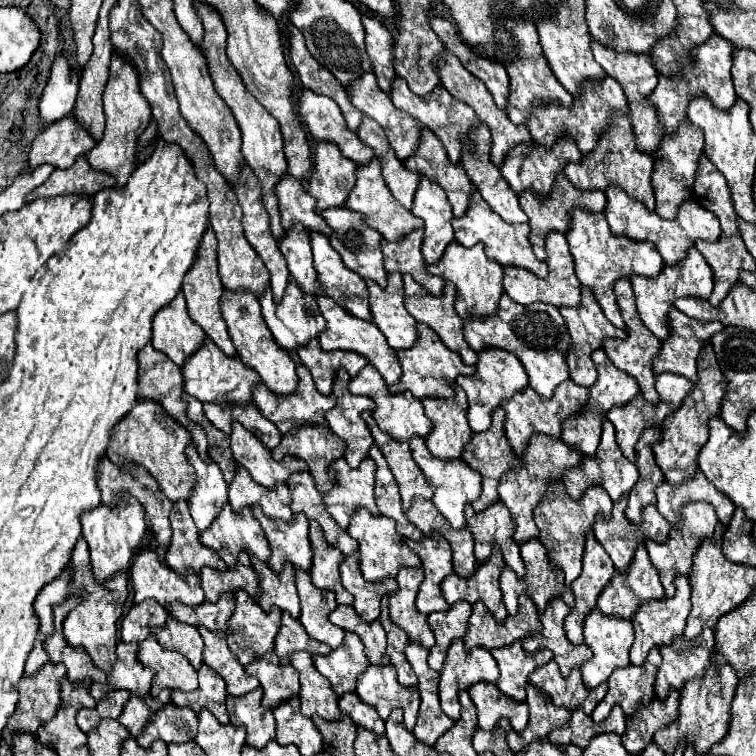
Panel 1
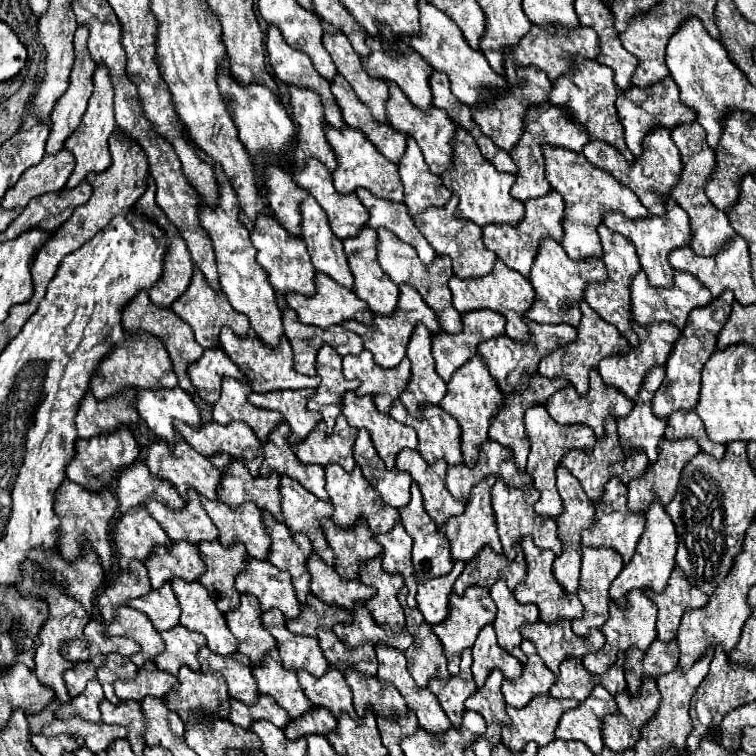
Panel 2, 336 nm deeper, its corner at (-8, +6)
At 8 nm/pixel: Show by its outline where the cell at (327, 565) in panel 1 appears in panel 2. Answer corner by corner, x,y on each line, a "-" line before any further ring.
282,474
280,476
280,506
282,506
286,526
292,532
304,532
310,538
314,552
326,564
332,566
334,554
320,530
320,518
332,516
332,504
328,500
316,498
298,480

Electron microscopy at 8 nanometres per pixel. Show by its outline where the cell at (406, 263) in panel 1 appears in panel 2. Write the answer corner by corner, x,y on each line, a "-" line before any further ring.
362,188
356,190
356,196
360,198
360,202
370,212
368,226
374,226
374,230
384,226
386,230
394,232
402,242
406,242
406,244
416,248
416,252
418,252
418,256
420,256
420,260
424,264
430,264
436,258
436,252
428,244
428,240
416,230
414,220
408,214
408,208
402,202
376,198
372,192
362,190

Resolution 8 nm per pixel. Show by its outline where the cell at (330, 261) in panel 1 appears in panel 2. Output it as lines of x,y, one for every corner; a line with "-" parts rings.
308,196
300,202
300,214
302,214
300,224
302,240
308,246
314,268
328,274
338,284
352,288
352,274
346,264
342,240
336,238
336,234
332,234
324,210
312,196

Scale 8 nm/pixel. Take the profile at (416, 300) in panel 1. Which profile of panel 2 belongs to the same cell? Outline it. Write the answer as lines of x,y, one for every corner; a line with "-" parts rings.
378,228
378,264
382,266
382,270
396,282
396,284
412,284
416,286
416,290
420,292
420,296
424,298
424,302
434,310
440,328
444,328
446,332
458,334
460,332
460,312
452,306
452,292
448,288
448,276
452,276
452,262
448,260
448,256
436,256
432,260
432,264
422,264
416,250
412,246
408,246
406,242
400,242
392,232
388,232
386,228

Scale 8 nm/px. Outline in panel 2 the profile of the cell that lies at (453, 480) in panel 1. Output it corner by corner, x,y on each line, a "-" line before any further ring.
400,400
392,402
390,416
412,426
418,434
418,452
424,460
436,462
444,458
448,464
460,464
460,426
440,406
422,404
420,416
412,416

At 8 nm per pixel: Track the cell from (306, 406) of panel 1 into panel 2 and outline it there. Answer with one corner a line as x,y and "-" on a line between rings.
230,328
220,330
220,346
222,350
232,358
232,362
244,372
248,384
254,392
272,392
272,390
294,390
294,388
316,388
320,384
320,378
316,376
302,376
292,370
292,348
288,346
288,340
282,336
280,344
276,348
264,346
264,342
256,334
248,336
236,336

